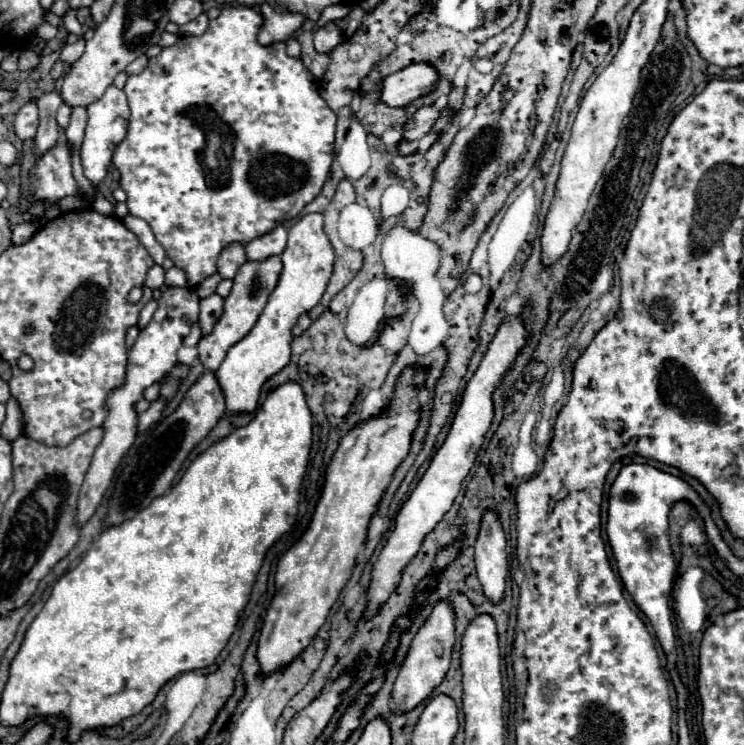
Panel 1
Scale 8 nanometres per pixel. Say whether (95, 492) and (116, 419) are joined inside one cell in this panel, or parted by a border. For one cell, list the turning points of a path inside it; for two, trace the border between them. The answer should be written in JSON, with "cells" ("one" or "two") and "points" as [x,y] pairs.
{"cells":"one","points":[[109,461]]}

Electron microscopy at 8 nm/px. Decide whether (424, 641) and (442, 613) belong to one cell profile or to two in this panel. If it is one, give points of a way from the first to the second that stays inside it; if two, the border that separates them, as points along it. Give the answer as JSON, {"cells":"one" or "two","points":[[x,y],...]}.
{"cells":"one","points":[[435,626]]}

